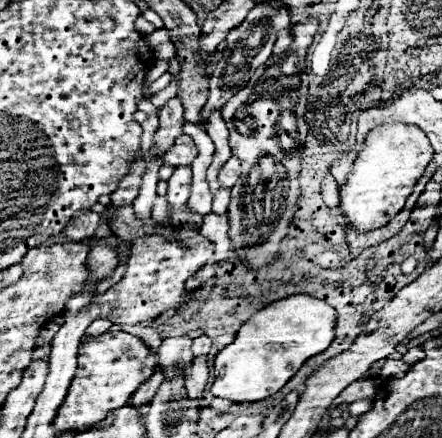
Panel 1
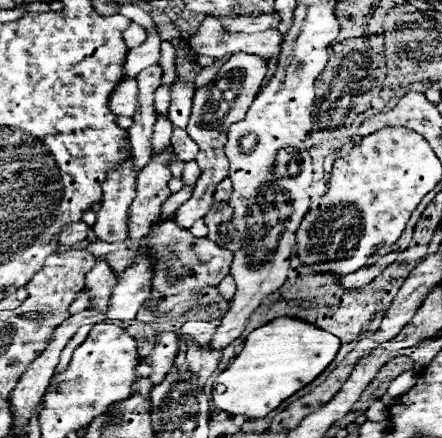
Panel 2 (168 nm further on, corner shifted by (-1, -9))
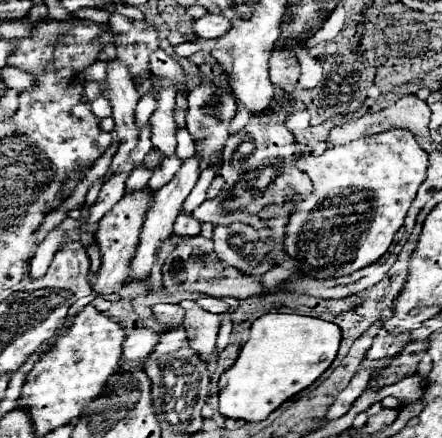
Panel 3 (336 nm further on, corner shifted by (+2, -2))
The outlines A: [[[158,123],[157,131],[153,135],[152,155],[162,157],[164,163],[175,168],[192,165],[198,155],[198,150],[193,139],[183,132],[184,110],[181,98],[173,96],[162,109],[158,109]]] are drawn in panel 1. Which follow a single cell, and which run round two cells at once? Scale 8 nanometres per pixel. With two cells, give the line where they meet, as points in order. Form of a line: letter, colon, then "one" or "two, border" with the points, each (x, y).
A: two, border (184, 132), (172, 142), (163, 154), (163, 157)

